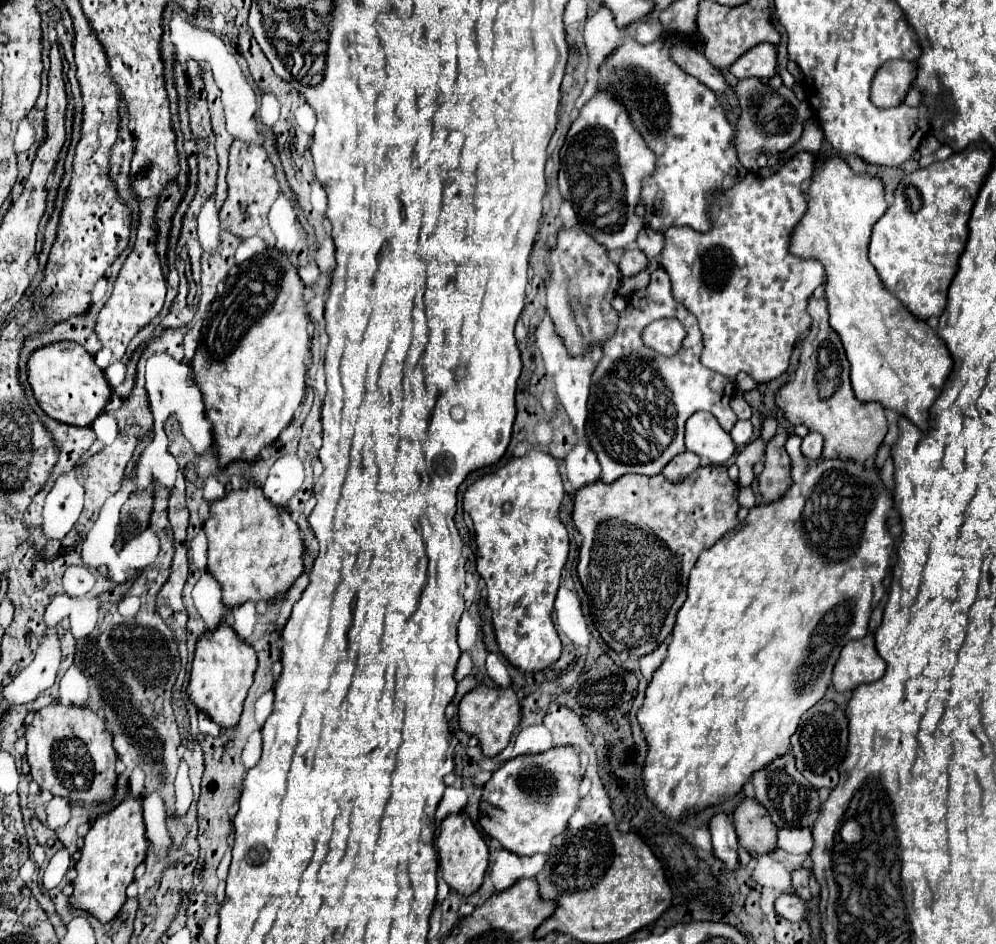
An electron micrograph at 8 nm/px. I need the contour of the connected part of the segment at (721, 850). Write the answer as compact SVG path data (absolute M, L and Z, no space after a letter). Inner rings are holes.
M716 813L708 823L710 835L712 835L712 847L718 859L726 863L728 869L736 869L738 865L738 837L734 831L734 825L730 821L730 815Z

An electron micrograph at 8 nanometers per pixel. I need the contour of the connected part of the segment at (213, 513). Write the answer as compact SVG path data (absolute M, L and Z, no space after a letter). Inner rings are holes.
M250 483L244 489L228 491L222 499L210 503L210 515L204 521L208 537L208 571L222 585L226 607L244 601L276 599L304 573L302 537L288 509L276 509L264 501L260 487Z

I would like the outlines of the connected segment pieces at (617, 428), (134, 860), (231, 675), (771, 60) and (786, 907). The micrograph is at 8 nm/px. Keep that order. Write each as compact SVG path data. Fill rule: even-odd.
M652 271L650 285L644 289L646 297L638 301L630 297L630 305L620 313L616 335L604 343L604 357L592 375L586 437L602 465L600 479L606 483L626 473L658 475L672 457L686 451L684 423L696 411L712 413L724 431L730 431L736 423L736 415L730 409L736 387L730 379L700 363L704 345L698 321L672 297L670 289L668 273ZM662 317L676 317L688 333L678 355L670 359L652 353L640 339L642 329ZM638 423L642 423L644 431L638 431Z
M128 793L118 807L98 815L88 835L84 837L84 847L80 849L82 855L76 863L78 877L74 879L70 905L88 911L102 923L108 923L122 909L126 901L126 887L134 881L134 869L144 861L148 851L142 801L144 799L140 795L136 797Z
M220 621L212 633L204 633L198 637L196 655L192 661L192 673L188 683L190 701L206 711L210 719L214 719L222 729L234 727L242 713L242 703L252 685L252 677L256 671L256 651L238 637L238 633L226 623Z
M760 43L752 47L744 57L740 57L732 69L732 75L736 77L760 77L760 79L770 79L776 75L776 47L768 43Z
M782 895L776 901L776 911L788 921L802 921L806 915L806 903L796 895Z

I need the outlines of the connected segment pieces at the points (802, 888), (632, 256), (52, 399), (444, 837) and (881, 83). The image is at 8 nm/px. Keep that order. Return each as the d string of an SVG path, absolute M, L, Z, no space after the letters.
M800 867L800 869L792 871L792 885L794 885L796 893L798 893L804 901L808 901L808 899L810 899L808 879L810 879L810 869L806 869L806 867Z
M630 247L630 249L624 251L618 267L620 267L620 273L622 273L624 277L634 277L634 275L638 275L640 271L648 269L648 259L646 259L644 251L640 251L640 249L636 249L636 247L634 247L634 249Z
M62 341L34 349L28 359L28 383L38 405L48 417L78 427L90 425L102 413L112 395L104 371L96 367L94 357L74 341Z
M464 811L450 813L440 823L440 835L436 837L436 845L438 845L440 865L444 871L444 881L462 895L472 895L474 891L478 891L482 885L484 873L488 869L490 853L488 853L488 845L484 843L480 831L474 827L472 819Z
M886 61L872 81L872 103L882 107L896 107L904 101L912 85L916 65L910 61Z

